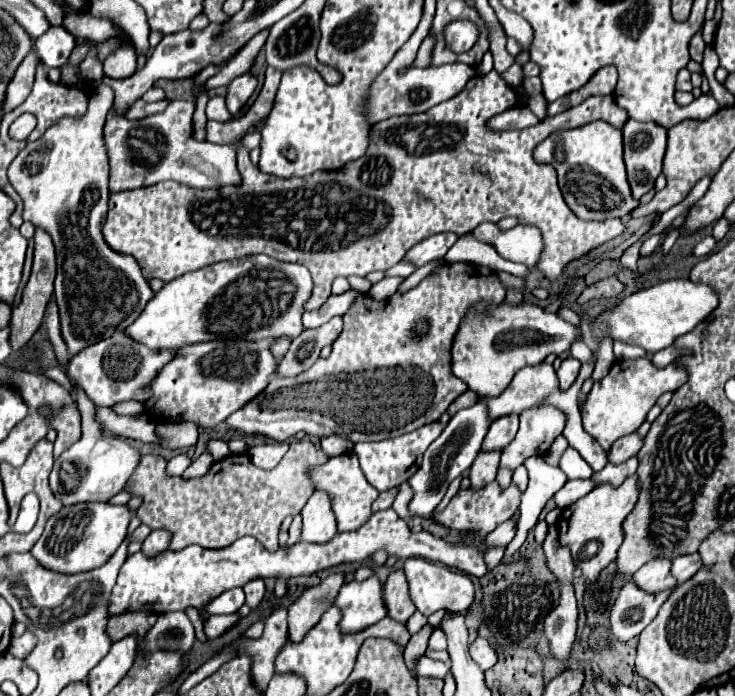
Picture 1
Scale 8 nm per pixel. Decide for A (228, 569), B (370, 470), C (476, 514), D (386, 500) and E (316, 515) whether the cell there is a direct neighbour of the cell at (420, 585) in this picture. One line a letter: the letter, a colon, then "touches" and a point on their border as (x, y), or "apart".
A: touches (440, 564)
B: apart
C: apart
D: apart
E: apart

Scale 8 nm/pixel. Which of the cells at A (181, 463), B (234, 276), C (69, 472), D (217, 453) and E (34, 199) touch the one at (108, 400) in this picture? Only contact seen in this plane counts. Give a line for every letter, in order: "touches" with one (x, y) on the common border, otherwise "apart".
A: apart
B: touches (140, 342)
C: touches (84, 392)
D: apart
E: touches (98, 341)

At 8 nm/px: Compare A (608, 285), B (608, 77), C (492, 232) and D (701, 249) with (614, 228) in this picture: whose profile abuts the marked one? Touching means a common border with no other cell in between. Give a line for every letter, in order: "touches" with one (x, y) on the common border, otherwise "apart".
A: apart
B: touches (592, 95)
C: touches (542, 238)
D: apart

